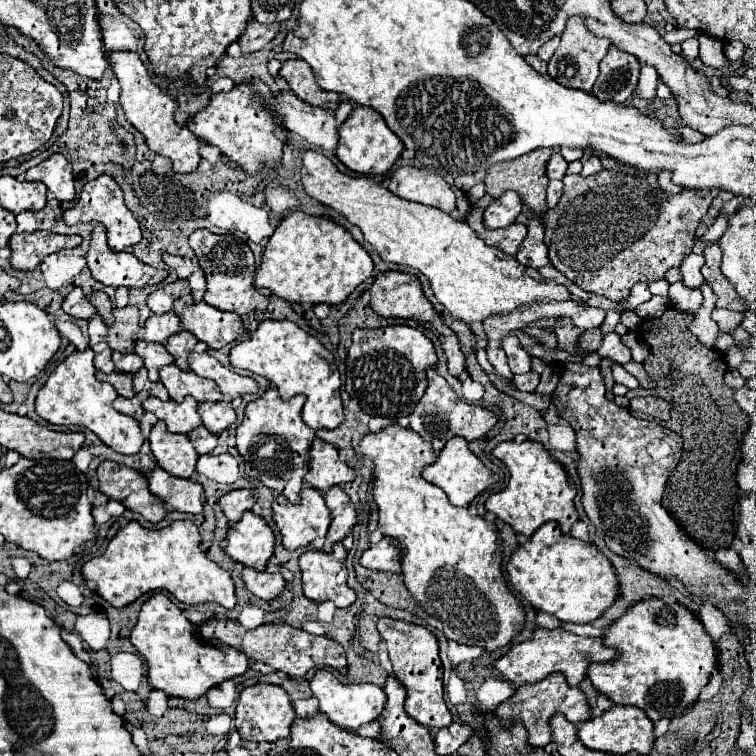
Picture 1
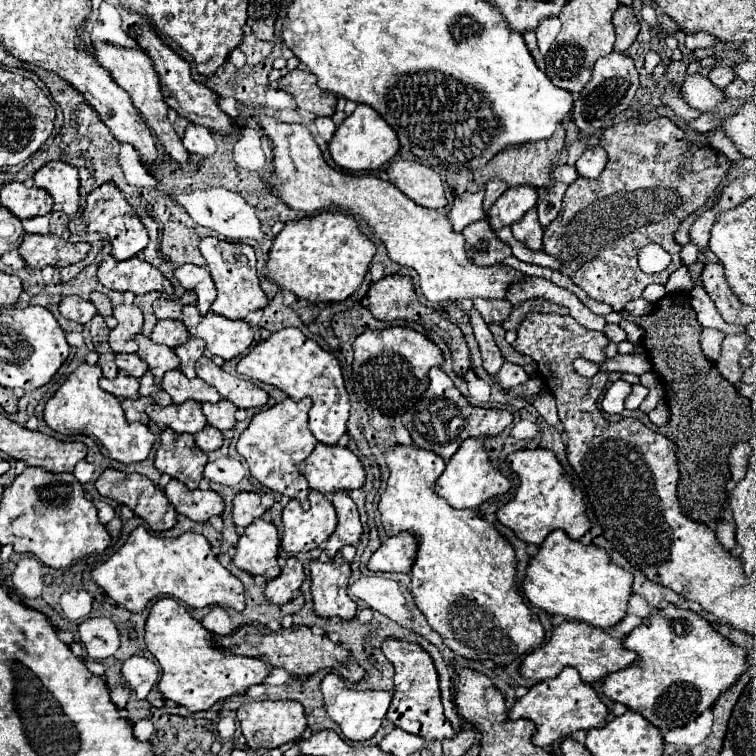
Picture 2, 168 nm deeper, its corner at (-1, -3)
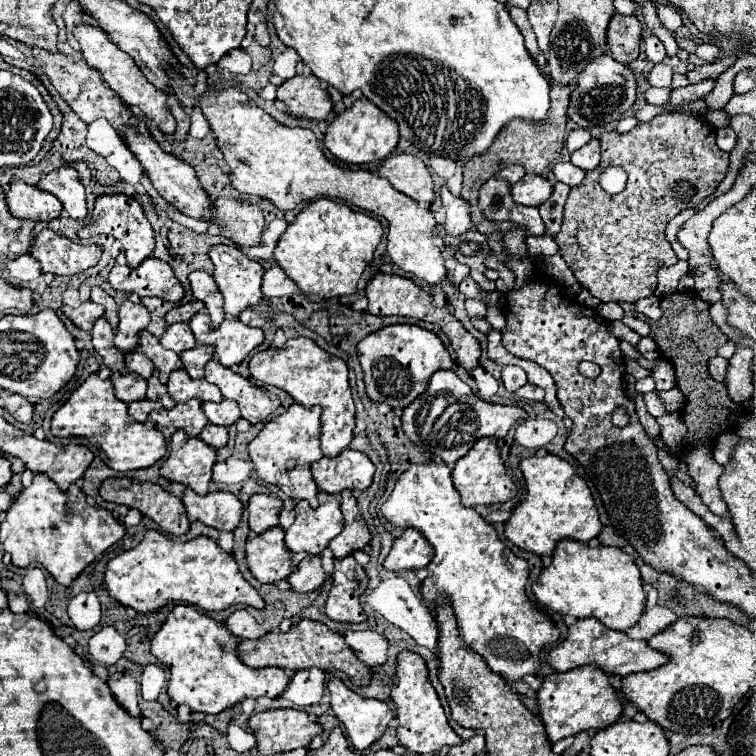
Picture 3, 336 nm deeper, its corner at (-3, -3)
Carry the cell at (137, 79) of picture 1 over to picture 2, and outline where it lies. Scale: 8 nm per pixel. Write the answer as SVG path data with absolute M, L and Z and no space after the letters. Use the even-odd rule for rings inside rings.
M96 42L94 44L94 52L96 52L98 62L104 68L110 70L112 78L116 80L116 84L122 86L128 92L128 96L130 96L136 112L142 116L142 120L152 130L152 134L158 138L158 142L162 144L164 152L170 154L178 164L188 164L190 162L190 154L184 148L182 140L178 138L178 134L174 132L174 128L172 128L172 124L168 120L168 104L164 102L160 78L158 78L158 72L154 70L154 66L152 66L152 60L142 50L118 48L118 46L112 46L112 44L106 44L106 42Z

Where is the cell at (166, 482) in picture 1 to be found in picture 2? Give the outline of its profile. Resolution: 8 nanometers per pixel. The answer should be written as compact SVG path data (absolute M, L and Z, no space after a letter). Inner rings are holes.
M174 478L164 488L164 494L170 500L170 504L176 508L178 514L190 520L196 520L196 522L206 522L210 516L222 514L224 510L224 502L216 492L190 490L180 480L174 480Z

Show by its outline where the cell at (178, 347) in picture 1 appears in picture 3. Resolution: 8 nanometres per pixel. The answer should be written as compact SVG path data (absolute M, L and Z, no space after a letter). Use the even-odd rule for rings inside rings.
M198 344L196 348L180 354L184 370L192 378L204 378L204 366L208 364L208 360L212 360L212 356L214 356L214 346L204 346L204 344Z

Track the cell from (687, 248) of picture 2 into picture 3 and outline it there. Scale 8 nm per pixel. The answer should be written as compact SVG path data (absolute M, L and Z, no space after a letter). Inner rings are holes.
M676 262L674 266L664 266L664 268L660 268L660 270L658 270L658 288L660 288L660 290L656 290L654 294L656 294L658 298L662 298L662 296L666 296L666 294L672 294L672 292L676 290L676 286L678 286L680 276L686 274L686 272L688 272L688 264L686 264L686 262Z

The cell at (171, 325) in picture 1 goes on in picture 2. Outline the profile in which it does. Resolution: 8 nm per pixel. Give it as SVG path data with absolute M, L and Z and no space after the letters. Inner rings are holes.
M158 320L150 338L156 344L164 344L168 348L176 348L176 346L184 344L190 338L190 334L188 334L186 326L180 320Z

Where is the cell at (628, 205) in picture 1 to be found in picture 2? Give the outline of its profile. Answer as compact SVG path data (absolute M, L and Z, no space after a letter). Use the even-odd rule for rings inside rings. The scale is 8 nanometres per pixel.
M666 116L646 120L646 122L628 120L628 122L614 124L602 134L602 146L608 150L606 168L596 180L578 178L568 186L560 216L550 226L544 228L544 252L560 260L560 272L572 278L572 282L580 286L590 298L598 302L606 302L616 312L620 312L626 306L626 302L640 298L642 290L648 284L664 286L668 276L682 266L682 258L680 258L682 246L676 242L674 232L678 230L684 218L688 218L690 214L706 206L710 198L714 198L714 192L724 182L732 162L728 162L724 154L712 148L706 148L706 150L690 148L684 142L684 132ZM684 160L688 160L690 166L684 174L678 174L678 168ZM652 242L660 244L672 256L670 266L660 274L644 274L638 268L638 252L634 250L640 250Z

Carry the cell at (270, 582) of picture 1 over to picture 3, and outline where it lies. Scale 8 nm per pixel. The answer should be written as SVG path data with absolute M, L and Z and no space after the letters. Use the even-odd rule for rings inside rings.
M306 556L300 564L298 570L292 572L288 582L292 584L292 590L296 592L310 592L316 590L324 584L326 572L320 566L320 556Z

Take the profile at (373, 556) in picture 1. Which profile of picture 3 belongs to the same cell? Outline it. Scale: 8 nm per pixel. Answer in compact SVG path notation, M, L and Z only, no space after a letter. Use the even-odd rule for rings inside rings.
M408 528L400 538L394 540L388 558L384 560L384 568L386 570L426 568L432 558L434 548L430 546L430 542L416 528Z

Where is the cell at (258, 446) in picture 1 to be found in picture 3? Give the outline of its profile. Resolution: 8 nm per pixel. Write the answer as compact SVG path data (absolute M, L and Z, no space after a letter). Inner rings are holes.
M292 404L284 414L266 422L262 432L248 444L248 452L254 462L256 474L264 482L278 486L290 498L308 500L312 508L318 506L318 500L316 500L318 486L310 474L310 464L322 458L320 412L322 412L322 408L318 408L318 406L308 410L300 404Z

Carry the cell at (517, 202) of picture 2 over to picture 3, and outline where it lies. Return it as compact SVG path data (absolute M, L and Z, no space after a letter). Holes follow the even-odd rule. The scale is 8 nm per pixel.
M526 174L522 180L518 180L512 186L512 196L518 204L540 206L550 198L552 188L554 186L546 178L538 176L538 174Z

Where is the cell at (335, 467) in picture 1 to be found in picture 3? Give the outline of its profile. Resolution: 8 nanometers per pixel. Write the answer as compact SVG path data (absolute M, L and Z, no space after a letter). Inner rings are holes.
M346 450L334 460L320 458L312 464L312 476L320 490L340 494L342 490L366 490L374 476L372 460L358 450Z

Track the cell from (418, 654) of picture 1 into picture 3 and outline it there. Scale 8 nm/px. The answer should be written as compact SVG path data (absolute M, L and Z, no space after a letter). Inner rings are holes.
M414 652L398 656L398 676L392 686L392 702L398 706L398 740L414 754L438 754L444 746L458 746L462 738L450 728L436 690L428 680L426 662Z

